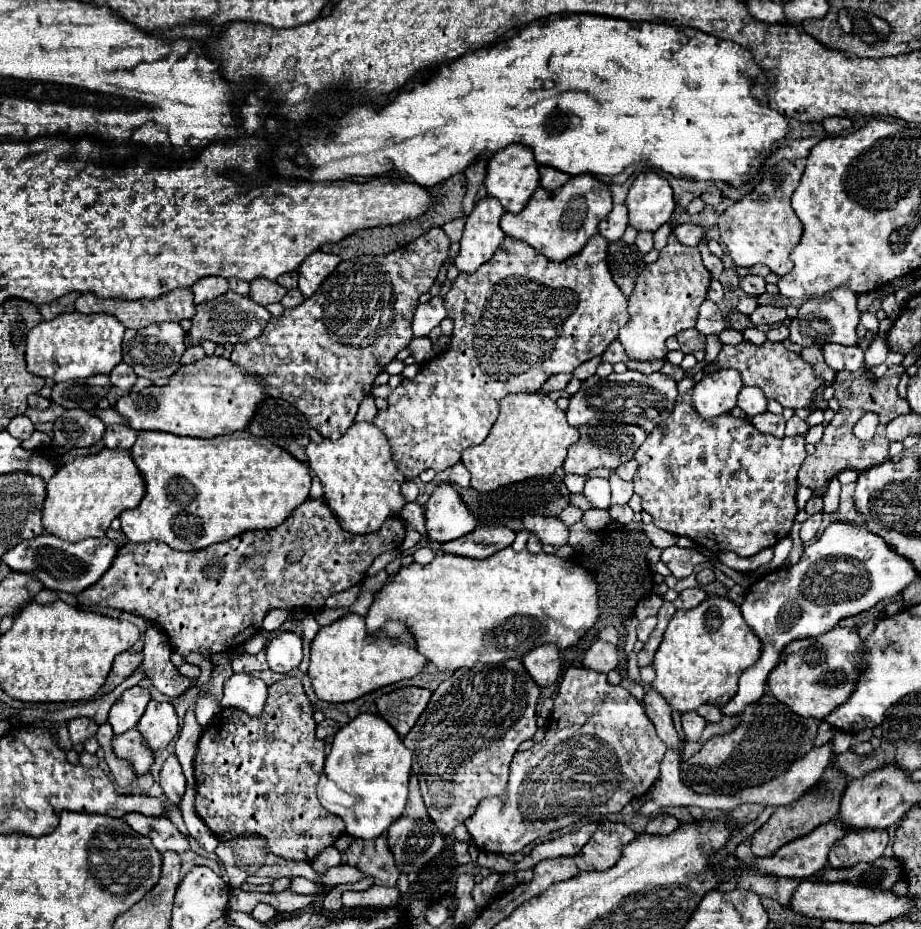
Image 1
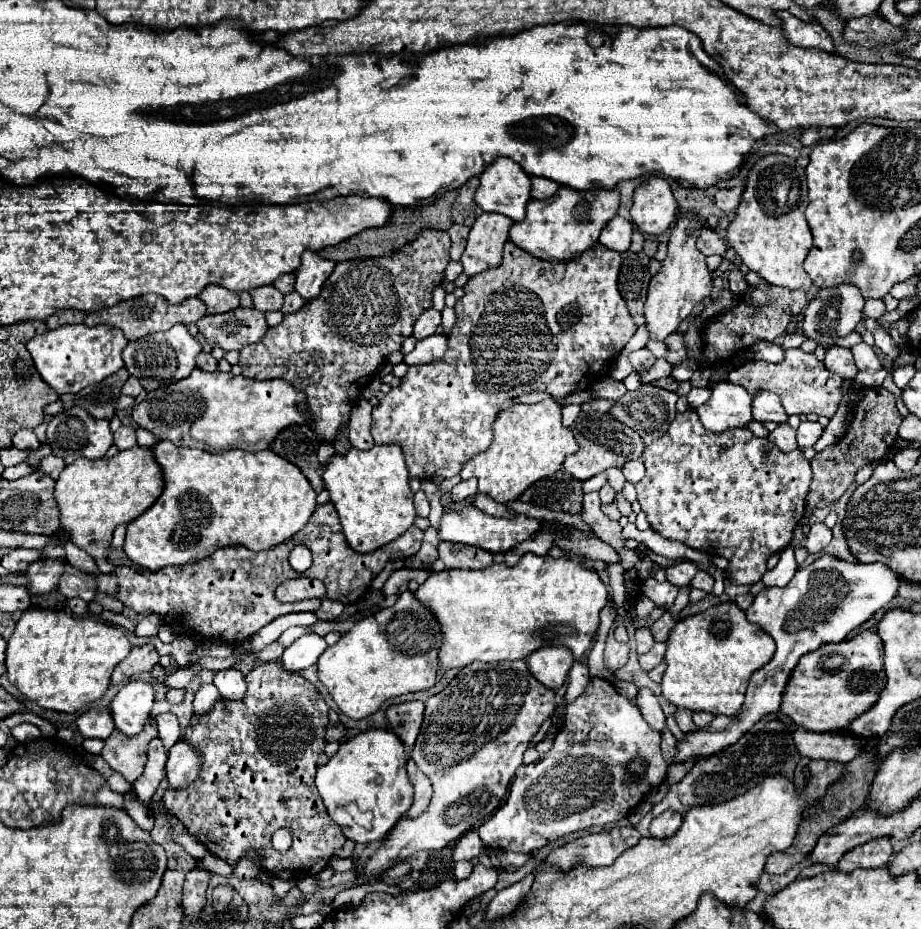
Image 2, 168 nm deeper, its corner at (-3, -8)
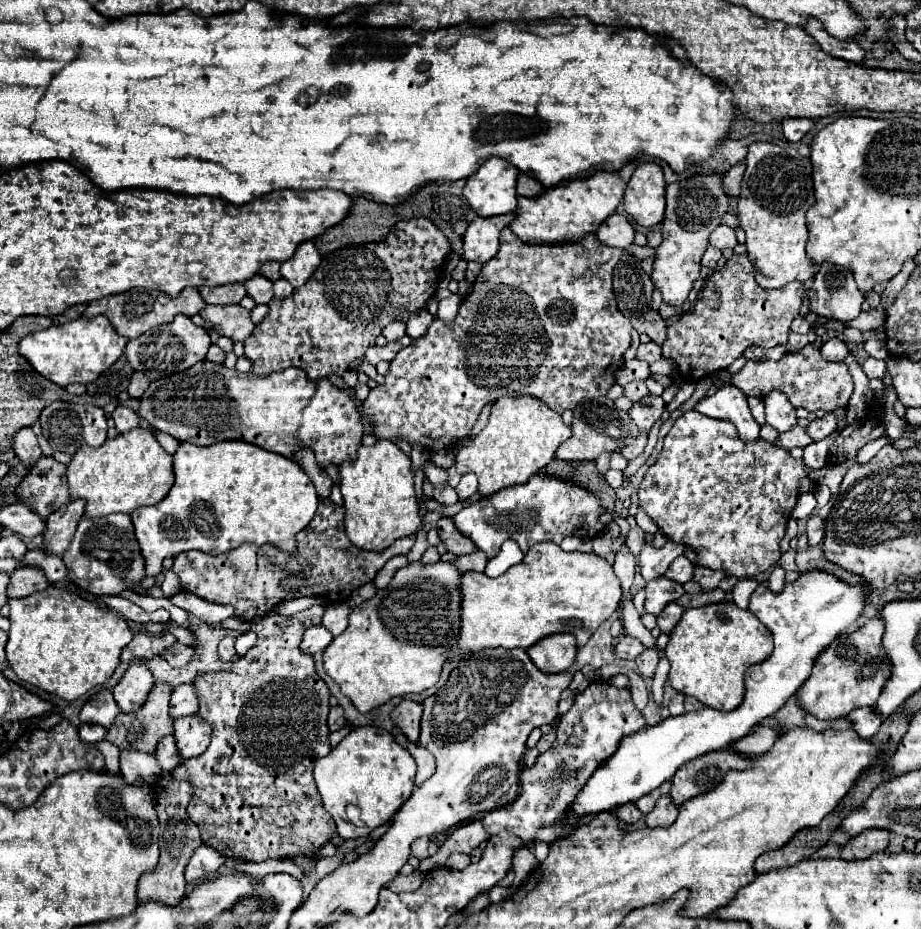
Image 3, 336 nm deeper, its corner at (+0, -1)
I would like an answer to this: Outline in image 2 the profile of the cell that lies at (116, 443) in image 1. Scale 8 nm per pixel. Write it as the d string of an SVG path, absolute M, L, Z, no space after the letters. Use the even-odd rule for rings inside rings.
M120 426L120 428L114 432L114 444L116 444L120 450L126 450L126 448L136 446L134 428L132 428L132 426Z

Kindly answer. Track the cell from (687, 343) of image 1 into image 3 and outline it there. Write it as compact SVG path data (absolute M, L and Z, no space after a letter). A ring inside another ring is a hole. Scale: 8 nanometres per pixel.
M623 251L617 267L615 267L615 281L613 281L613 289L615 289L615 297L617 297L617 305L619 311L631 319L633 327L639 333L647 333L651 337L653 343L663 345L665 337L667 337L667 323L661 315L657 315L651 309L651 295L653 295L653 283L651 277L641 269L641 261L637 257L633 257L629 251Z

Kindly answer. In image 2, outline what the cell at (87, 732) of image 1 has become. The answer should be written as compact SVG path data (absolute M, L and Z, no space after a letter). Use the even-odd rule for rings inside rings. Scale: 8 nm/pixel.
M106 706L102 708L90 708L88 712L84 712L78 720L78 730L82 734L82 738L100 738L106 740L112 732L114 732L114 720L112 714Z

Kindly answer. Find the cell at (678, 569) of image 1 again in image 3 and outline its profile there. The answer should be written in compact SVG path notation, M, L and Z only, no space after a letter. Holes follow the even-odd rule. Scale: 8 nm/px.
M681 555L669 565L665 577L673 579L677 583L685 583L685 581L689 581L693 577L693 563L685 555Z

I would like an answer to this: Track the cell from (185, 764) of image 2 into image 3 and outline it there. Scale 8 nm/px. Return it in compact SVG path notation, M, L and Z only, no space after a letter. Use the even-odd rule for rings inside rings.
M189 715L189 717L177 719L173 727L175 727L173 737L181 759L197 757L207 749L209 737L211 737L211 727L207 725L207 721L201 721L195 715Z

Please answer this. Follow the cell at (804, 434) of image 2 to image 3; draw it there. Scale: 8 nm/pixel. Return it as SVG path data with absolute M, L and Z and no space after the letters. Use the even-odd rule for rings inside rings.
M827 413L825 417L817 417L817 419L813 419L813 421L809 421L809 425L805 427L807 429L807 433L809 433L809 437L813 439L813 441L819 441L819 439L825 439L833 429L835 429L835 421L833 421L833 415L831 413Z

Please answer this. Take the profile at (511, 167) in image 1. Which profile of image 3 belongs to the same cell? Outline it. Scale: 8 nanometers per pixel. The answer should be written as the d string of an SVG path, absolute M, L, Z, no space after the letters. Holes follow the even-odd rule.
M501 157L487 159L463 189L469 205L481 217L517 211L519 171Z

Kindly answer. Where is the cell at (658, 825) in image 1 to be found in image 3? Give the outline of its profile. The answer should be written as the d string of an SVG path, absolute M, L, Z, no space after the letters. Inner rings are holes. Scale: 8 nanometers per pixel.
M661 795L659 801L655 803L653 811L645 815L647 827L669 827L677 819L677 805L673 805L669 795Z

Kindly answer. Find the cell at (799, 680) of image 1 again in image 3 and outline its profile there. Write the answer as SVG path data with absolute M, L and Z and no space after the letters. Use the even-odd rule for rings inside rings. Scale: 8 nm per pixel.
M873 617L861 629L837 637L825 651L821 651L809 679L797 693L797 705L805 713L827 721L847 717L853 709L873 707L891 673L891 661L881 645L883 629L883 621Z

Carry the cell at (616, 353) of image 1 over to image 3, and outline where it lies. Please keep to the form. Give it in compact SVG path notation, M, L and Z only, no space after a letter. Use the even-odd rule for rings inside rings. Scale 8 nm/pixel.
M653 341L647 345L639 345L637 349L637 359L643 359L647 363L653 363L657 359L661 359L661 347L657 347Z

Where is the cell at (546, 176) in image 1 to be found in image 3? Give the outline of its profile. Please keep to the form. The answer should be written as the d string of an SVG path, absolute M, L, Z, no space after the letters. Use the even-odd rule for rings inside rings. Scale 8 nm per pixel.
M521 173L517 179L517 193L523 197L537 197L539 193L543 193L543 185L537 179Z

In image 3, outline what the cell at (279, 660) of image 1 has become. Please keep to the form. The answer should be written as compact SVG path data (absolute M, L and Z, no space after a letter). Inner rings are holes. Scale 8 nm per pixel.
M315 625L315 627L309 627L303 633L303 639L301 639L301 647L299 649L303 653L307 653L307 655L313 655L317 651L323 651L331 641L333 641L333 635L323 625Z

